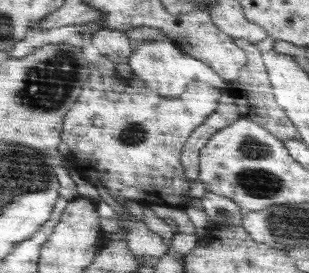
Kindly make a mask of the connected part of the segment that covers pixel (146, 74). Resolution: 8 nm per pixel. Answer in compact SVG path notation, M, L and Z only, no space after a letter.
M172 40L148 41L139 44L132 51L127 63L133 75L145 80L151 89L165 97L180 96L190 83L199 79L206 79L210 85L218 88L223 88L227 83L209 64L193 57L183 49L183 46L178 46Z

